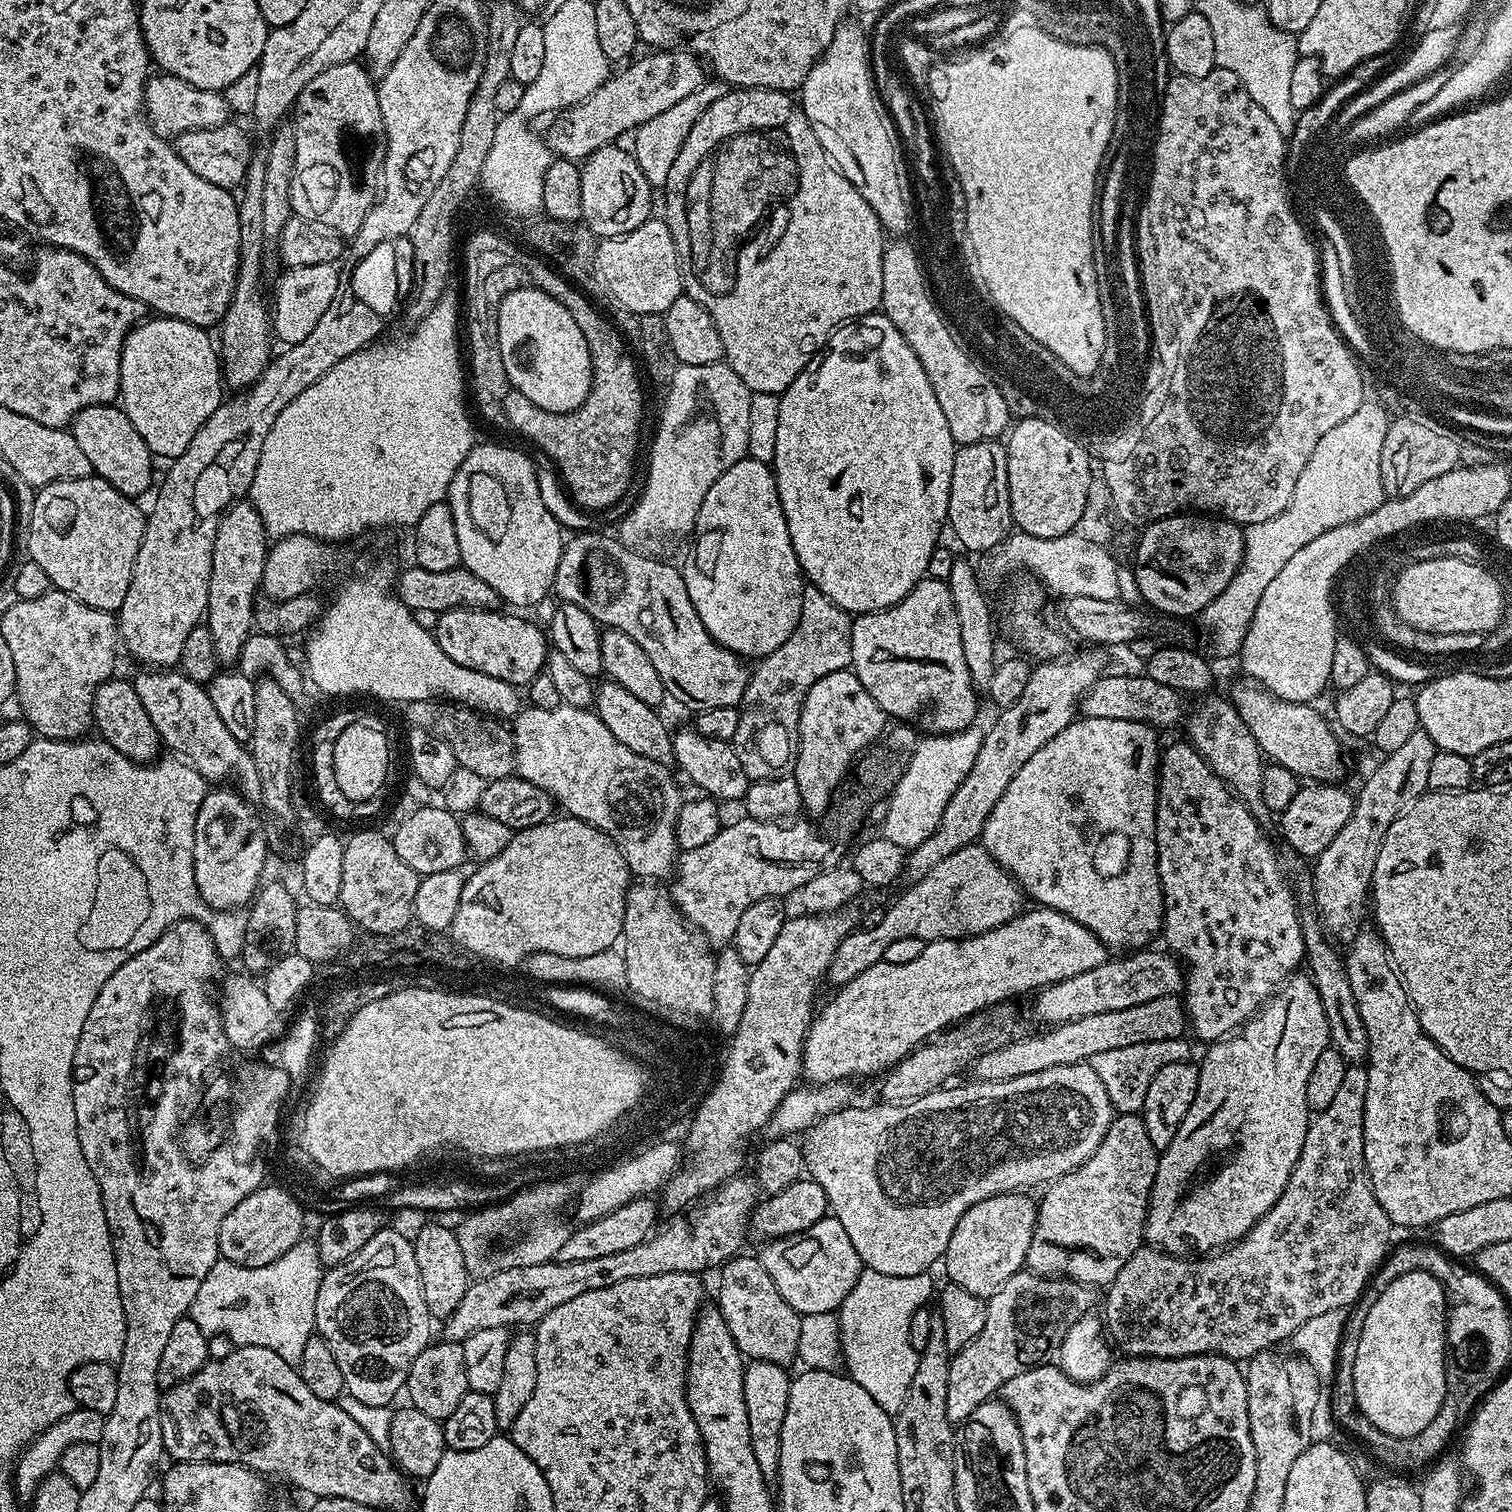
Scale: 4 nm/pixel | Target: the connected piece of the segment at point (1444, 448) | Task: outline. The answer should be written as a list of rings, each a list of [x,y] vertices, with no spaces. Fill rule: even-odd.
[[[1398,417],[1389,423],[1386,438],[1382,442],[1382,486],[1384,496],[1395,498],[1414,494],[1418,486],[1454,470],[1462,460],[1462,440],[1451,432],[1443,419],[1431,425],[1417,420]]]

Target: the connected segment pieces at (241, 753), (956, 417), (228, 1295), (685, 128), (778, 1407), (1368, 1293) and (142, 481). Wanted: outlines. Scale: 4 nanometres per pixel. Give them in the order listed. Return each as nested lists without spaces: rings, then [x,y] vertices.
[[[179,670],[140,671],[144,672],[134,676],[136,693],[138,698],[142,700],[142,707],[146,710],[146,714],[150,714],[150,722],[154,722],[154,730],[158,730],[163,747],[165,749],[173,748],[176,751],[173,753],[196,768],[198,774],[202,774],[205,780],[209,782],[232,782],[228,780],[236,780],[237,785],[235,784],[235,787],[249,801],[259,801],[260,782],[251,751],[238,738],[234,738],[234,734],[230,734],[230,730],[226,730],[226,725],[222,723],[218,710],[214,710],[214,702],[210,702],[210,694],[207,687],[194,682]]]
[[[911,239],[893,240],[896,241],[885,247],[882,258],[882,315],[894,322],[902,338],[910,342],[910,350],[918,354],[918,362],[922,362],[930,386],[934,386],[934,398],[938,398],[938,406],[942,406],[942,414],[946,414],[950,434],[957,445],[1000,440],[1010,428],[1006,398],[1002,398],[989,373],[968,357],[969,349],[956,345],[957,333],[948,329],[945,313],[938,307],[933,292],[924,286],[923,268]]]
[[[301,1238],[282,1258],[266,1266],[247,1268],[221,1258],[202,1281],[190,1319],[209,1337],[222,1334],[236,1346],[262,1346],[274,1350],[287,1364],[299,1365],[302,1349],[316,1332],[318,1286],[324,1273],[315,1243],[308,1238]]]
[[[719,78],[709,79],[698,90],[691,92],[687,98],[681,98],[670,110],[662,110],[658,118],[650,118],[643,126],[635,129],[636,141],[630,144],[630,151],[635,156],[642,174],[646,174],[646,182],[651,184],[653,189],[663,189],[666,178],[670,178],[670,166],[674,166],[674,158],[678,150],[682,150],[682,142],[686,142],[686,134],[694,130],[698,118],[718,102],[730,90],[729,85]]]
[[[753,1360],[745,1363],[742,1378],[742,1395],[746,1397],[746,1418],[750,1421],[750,1446],[754,1446],[754,1459],[758,1461],[758,1470],[772,1482],[780,1475],[780,1447],[782,1446],[782,1422],[786,1422],[786,1402],[790,1402],[792,1380],[789,1369],[782,1364]]]
[[[1394,1248],[1385,1257],[1384,1262],[1376,1272],[1373,1273],[1371,1280],[1368,1281],[1367,1286],[1360,1293],[1360,1297],[1356,1303],[1351,1305],[1348,1321],[1342,1330],[1340,1349],[1336,1355],[1336,1375],[1330,1381],[1330,1387],[1332,1387],[1333,1418],[1350,1435],[1357,1436],[1360,1440],[1365,1440],[1368,1443],[1369,1450],[1388,1467],[1385,1469],[1395,1470],[1400,1474],[1408,1474],[1411,1468],[1421,1467],[1420,1469],[1423,1469],[1425,1466],[1431,1465],[1443,1453],[1440,1451],[1447,1446],[1448,1439],[1458,1432],[1458,1427],[1453,1423],[1457,1418],[1455,1408],[1442,1402],[1438,1414],[1434,1414],[1434,1418],[1430,1421],[1426,1430],[1422,1430],[1410,1437],[1396,1438],[1390,1434],[1386,1434],[1382,1430],[1378,1430],[1378,1426],[1374,1426],[1374,1422],[1370,1422],[1370,1418],[1366,1418],[1366,1414],[1360,1412],[1360,1408],[1357,1406],[1356,1399],[1354,1398],[1354,1374],[1352,1371],[1354,1370],[1354,1354],[1358,1354],[1358,1338],[1362,1334],[1362,1322],[1366,1322],[1368,1308],[1378,1302],[1379,1295],[1390,1286],[1392,1279],[1400,1277],[1407,1272],[1404,1268],[1404,1260],[1408,1260],[1408,1272],[1411,1272],[1412,1256],[1404,1256],[1404,1252],[1400,1252]]]
[[[115,403],[86,406],[72,420],[70,431],[74,442],[90,458],[93,473],[100,476],[110,486],[114,486],[124,496],[140,498],[152,484],[152,451],[142,442],[142,434],[134,430],[134,422],[126,418],[124,409]]]

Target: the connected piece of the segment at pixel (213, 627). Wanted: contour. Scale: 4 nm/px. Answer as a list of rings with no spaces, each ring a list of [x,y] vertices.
[[[233,502],[218,522],[214,538],[212,565],[210,566],[210,590],[208,591],[208,610],[206,627],[214,638],[216,659],[221,665],[232,666],[240,659],[240,652],[254,628],[254,601],[261,591],[264,567],[268,561],[269,537],[262,526],[258,510],[250,502]]]

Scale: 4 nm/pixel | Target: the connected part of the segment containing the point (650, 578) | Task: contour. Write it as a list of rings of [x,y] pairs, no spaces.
[[[580,532],[565,543],[556,571],[555,595],[560,595],[559,599],[565,604],[586,610],[597,625],[630,634],[630,638],[634,638],[634,642],[638,642],[638,646],[650,654],[654,670],[658,670],[658,678],[662,678],[664,683],[665,693],[671,699],[673,696],[678,703],[692,708],[693,713],[714,710],[714,706],[737,707],[748,685],[749,665],[744,665],[747,663],[741,657],[710,638],[706,626],[702,626],[702,618],[698,618],[698,610],[694,610],[694,602],[690,602],[690,590],[686,590],[683,571],[672,564],[639,556],[635,547],[612,536],[603,536],[600,532]]]

